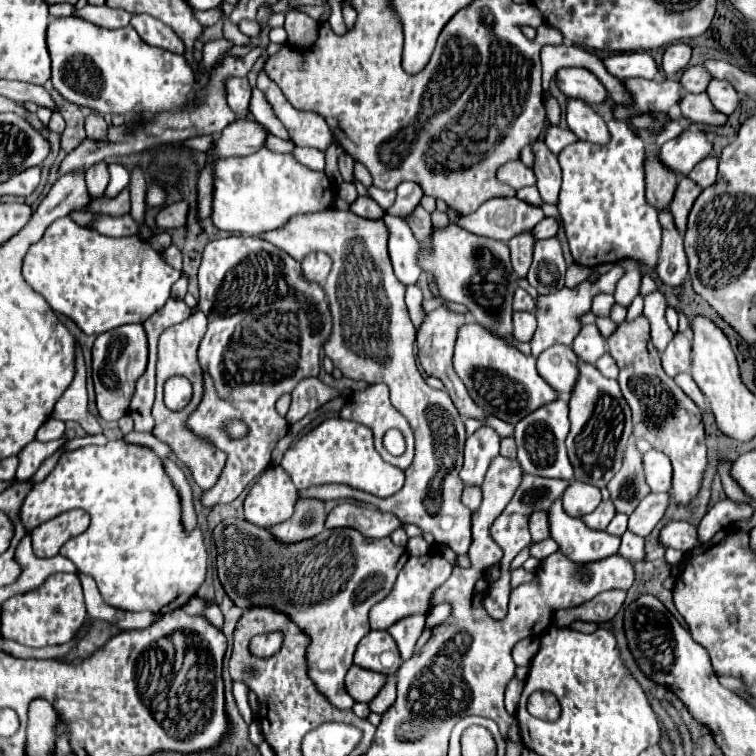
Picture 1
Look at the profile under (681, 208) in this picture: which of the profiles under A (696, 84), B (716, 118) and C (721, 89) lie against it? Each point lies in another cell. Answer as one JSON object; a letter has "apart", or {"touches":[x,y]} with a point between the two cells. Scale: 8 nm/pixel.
{"A":"apart","B":"apart","C":"apart"}

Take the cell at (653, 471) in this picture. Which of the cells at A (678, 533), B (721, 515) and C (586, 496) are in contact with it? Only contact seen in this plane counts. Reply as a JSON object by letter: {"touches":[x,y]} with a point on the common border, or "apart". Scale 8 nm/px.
{"A":"apart","B":"apart","C":"apart"}

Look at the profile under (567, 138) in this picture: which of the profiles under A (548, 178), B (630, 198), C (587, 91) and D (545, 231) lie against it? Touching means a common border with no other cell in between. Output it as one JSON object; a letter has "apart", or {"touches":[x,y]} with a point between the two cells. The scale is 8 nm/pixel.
{"A":{"touches":[549,149]},"B":{"touches":[567,146]},"C":"apart","D":"apart"}

